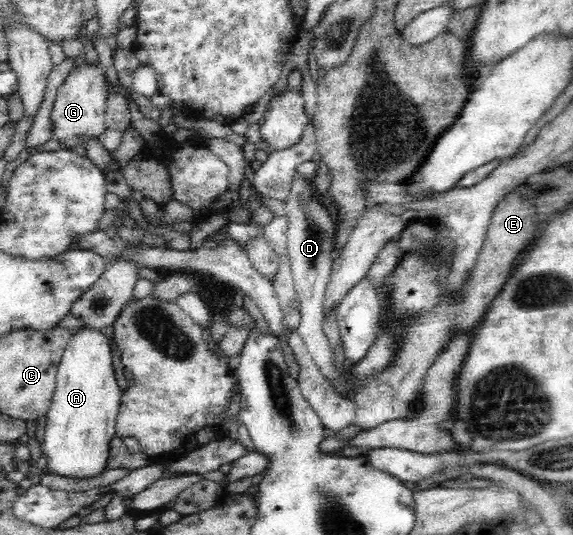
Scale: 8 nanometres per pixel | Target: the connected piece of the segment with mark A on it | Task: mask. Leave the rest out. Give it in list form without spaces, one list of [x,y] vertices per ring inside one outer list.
[[[85,326],[75,331],[61,356],[52,402],[42,423],[47,466],[54,474],[72,479],[90,479],[106,470],[108,445],[115,436],[120,386],[116,380],[110,340],[104,330]]]

